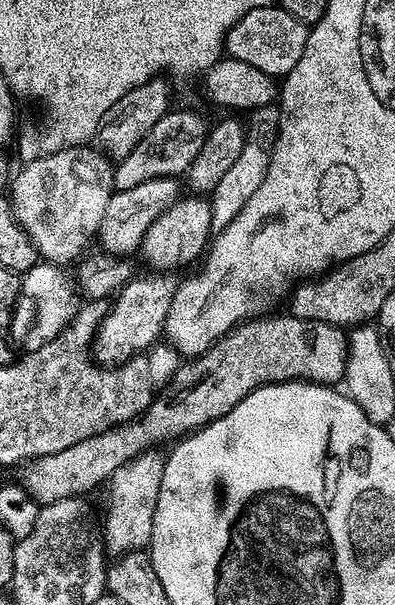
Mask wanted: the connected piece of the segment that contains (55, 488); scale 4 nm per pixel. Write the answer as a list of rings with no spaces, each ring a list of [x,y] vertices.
[[[290,313],[277,317],[251,318],[240,325],[236,325],[221,339],[207,349],[202,355],[184,360],[179,369],[171,377],[171,381],[162,386],[155,396],[152,396],[147,408],[125,425],[114,425],[109,431],[101,431],[101,435],[93,435],[89,439],[81,439],[81,443],[73,443],[65,451],[57,451],[53,455],[38,457],[36,461],[28,461],[22,466],[23,478],[21,484],[25,492],[40,506],[48,505],[61,499],[83,497],[90,489],[106,482],[126,461],[152,450],[161,441],[182,439],[189,433],[202,429],[210,421],[224,417],[230,409],[245,395],[249,395],[262,385],[280,385],[282,381],[309,381],[320,385],[334,386],[344,380],[347,363],[346,332],[338,326],[321,323],[320,321],[303,320]]]

